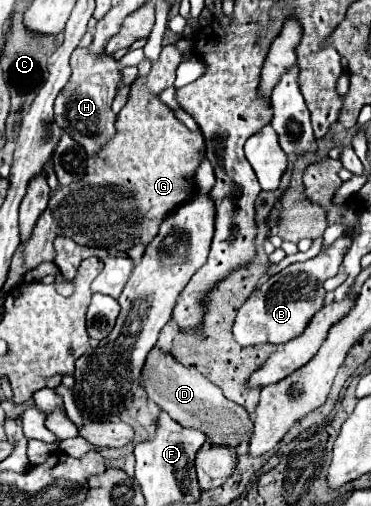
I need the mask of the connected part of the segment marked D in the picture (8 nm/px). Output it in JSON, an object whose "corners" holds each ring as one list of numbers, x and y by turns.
{"corners":[[157,348,151,350,143,366,141,384,145,386,149,400,153,400,161,410,171,414,171,418,177,420,181,426,203,432,213,444,229,448,249,444,249,438,253,434,251,414,243,406,227,400,223,392,203,374,199,374,193,368,181,366,167,352,161,352]]}

